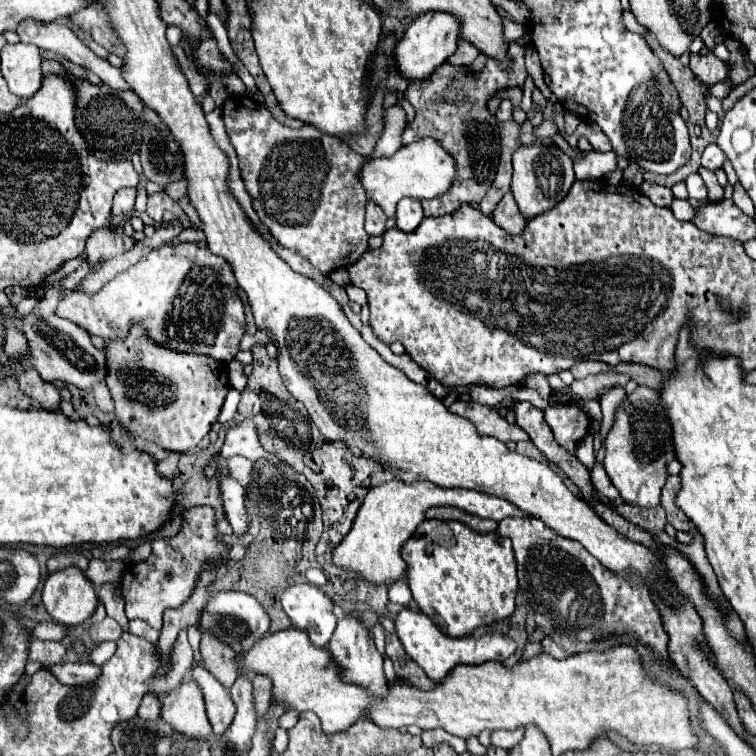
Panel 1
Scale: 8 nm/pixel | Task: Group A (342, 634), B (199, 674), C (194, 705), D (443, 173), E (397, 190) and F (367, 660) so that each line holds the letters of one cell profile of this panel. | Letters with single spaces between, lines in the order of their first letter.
A F
B
C
D E

